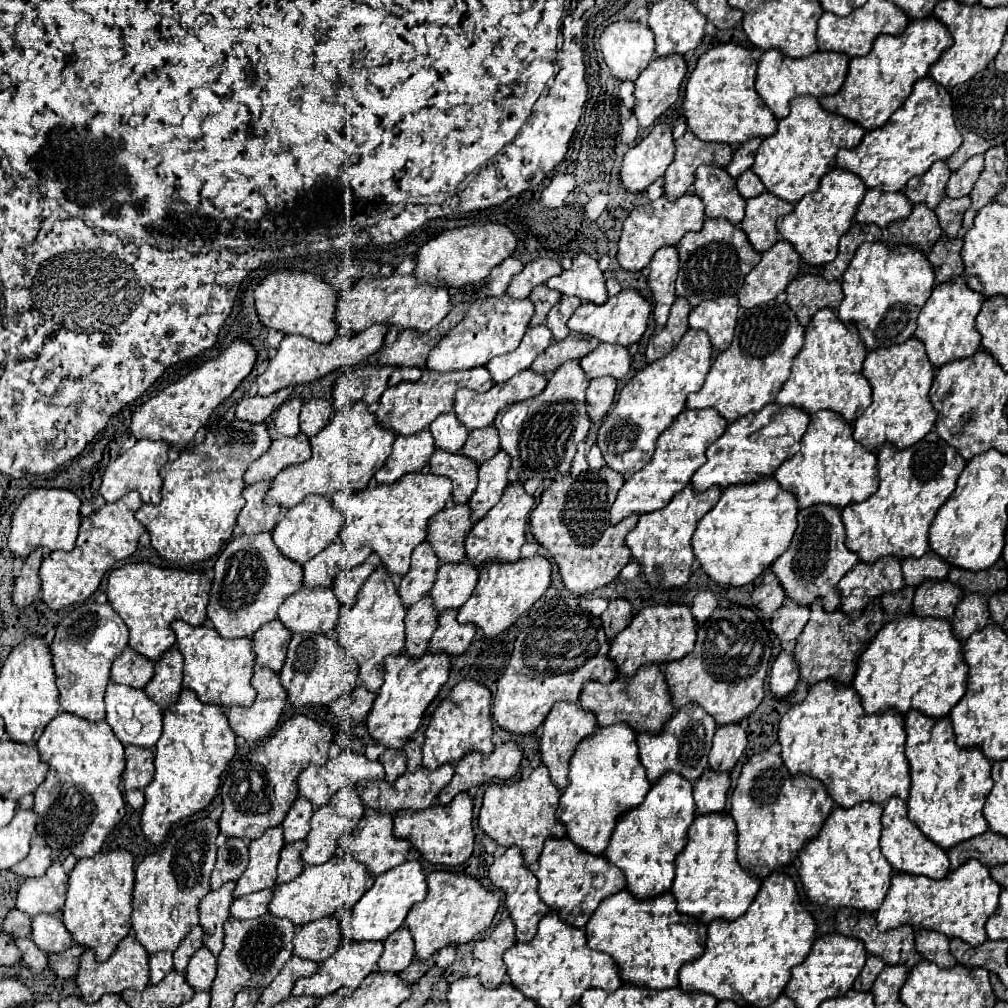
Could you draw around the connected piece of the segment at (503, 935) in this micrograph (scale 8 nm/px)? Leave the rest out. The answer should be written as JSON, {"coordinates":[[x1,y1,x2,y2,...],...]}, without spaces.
{"coordinates":[[503,918,497,922,497,926,483,938,475,942,473,954,483,962,483,968,479,972,481,982,487,988,495,988,503,982,507,968,503,962,503,952,515,944,515,924,511,918]]}

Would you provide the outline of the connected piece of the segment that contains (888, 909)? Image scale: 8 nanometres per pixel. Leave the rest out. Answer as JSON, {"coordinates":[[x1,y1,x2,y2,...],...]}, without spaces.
{"coordinates":[[969,860,961,868,949,870,949,874,941,880,895,872,891,878,891,888,875,916,881,930,909,924,937,930,949,938,961,938,971,946,979,946,987,940,985,922,989,920,989,916,993,916,993,912,997,912,999,894,1001,886,993,884,989,868,985,868,985,864,977,860]]}

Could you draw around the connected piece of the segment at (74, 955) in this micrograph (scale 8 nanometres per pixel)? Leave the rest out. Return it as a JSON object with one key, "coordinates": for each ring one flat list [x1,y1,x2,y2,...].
{"coordinates":[[73,944,71,948,67,948,65,952,57,952,57,954,49,954,49,966,53,968,53,972,61,978,71,978,77,974,79,968,79,960,85,948,81,948,79,944]]}

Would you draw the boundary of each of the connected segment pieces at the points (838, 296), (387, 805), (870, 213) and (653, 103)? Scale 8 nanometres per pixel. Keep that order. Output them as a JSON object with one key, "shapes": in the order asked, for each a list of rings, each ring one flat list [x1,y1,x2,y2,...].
{"shapes":[[[805,274,787,286,787,304,795,310,803,326,809,324,813,314,821,308,837,310,843,300,841,282,825,280,819,274]],[[451,762,441,764,437,770,427,770,427,768,419,766,415,772,401,774,393,784,387,780,361,780,361,782,357,782,357,792,359,792,359,798,363,800,365,806,379,808,389,814,395,814,397,810,403,810,403,808,423,810,435,802,441,788,451,780,453,772,455,772,455,766]],[[867,190,855,220,857,222,873,222,881,228,887,228,891,222,899,218,907,218,911,214,913,204,905,200,905,192,877,192,877,190]],[[683,56,653,60,635,80,635,116,639,126,649,128,679,98,681,82,687,76]]]}

